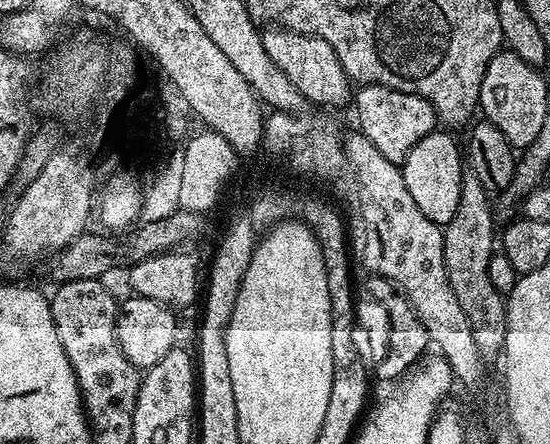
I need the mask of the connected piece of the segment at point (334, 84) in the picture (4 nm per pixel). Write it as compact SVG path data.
M270 26L262 32L262 42L264 50L268 52L268 58L272 58L272 62L288 76L292 86L296 86L296 90L300 90L300 94L304 94L304 98L311 105L327 104L330 108L338 108L341 104L349 105L351 103L352 81L346 75L344 66L340 66L340 58L336 58L336 50L332 50L332 46L328 46L328 42L324 42L324 38L306 36L302 32L291 32L289 28L281 26Z

